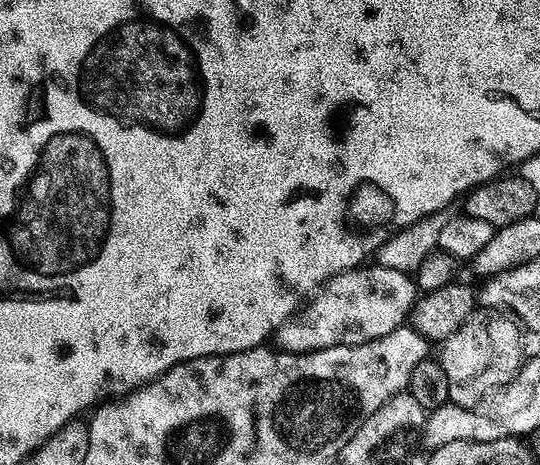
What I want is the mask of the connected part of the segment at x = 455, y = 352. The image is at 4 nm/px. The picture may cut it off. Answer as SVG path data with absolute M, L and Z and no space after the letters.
M474 311L446 341L440 342L439 360L447 375L449 401L463 409L476 410L489 392L514 381L521 370L521 329L512 316L501 311Z

